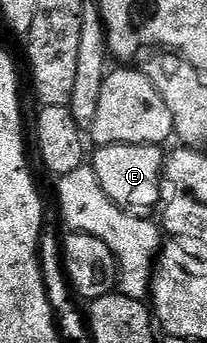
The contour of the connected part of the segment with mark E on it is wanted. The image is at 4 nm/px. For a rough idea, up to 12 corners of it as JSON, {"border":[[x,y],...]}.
{"border":[[107,143],[91,168],[115,205],[149,213],[166,152]]}

